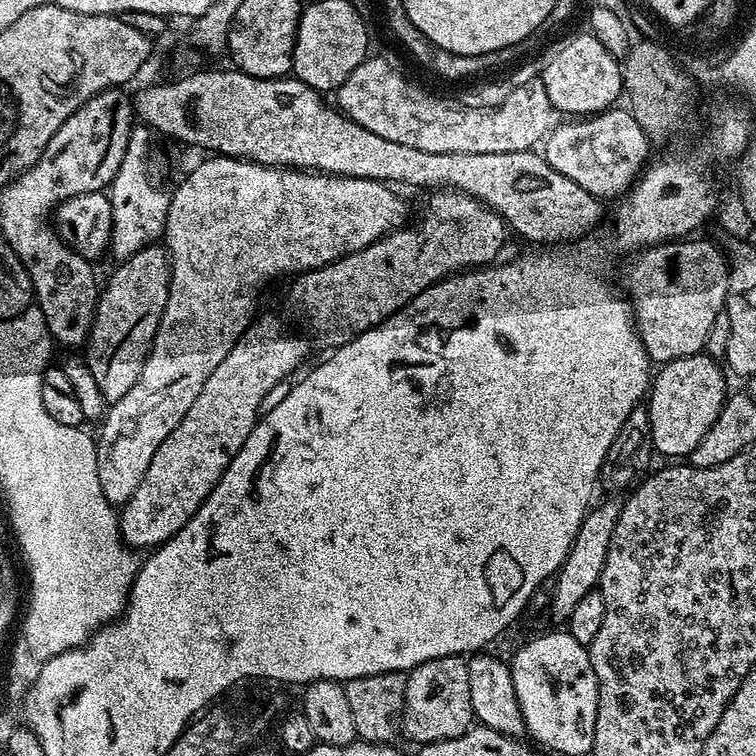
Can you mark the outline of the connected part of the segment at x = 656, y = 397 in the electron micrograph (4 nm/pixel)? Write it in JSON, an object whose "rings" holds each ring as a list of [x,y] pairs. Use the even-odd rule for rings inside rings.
{"rings":[[[704,352],[671,360],[655,373],[646,396],[648,435],[653,449],[668,458],[691,457],[694,446],[706,438],[706,430],[714,426],[726,399],[724,372],[717,361]]]}

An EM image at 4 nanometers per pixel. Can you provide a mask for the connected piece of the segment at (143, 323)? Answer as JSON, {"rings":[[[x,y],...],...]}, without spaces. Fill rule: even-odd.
{"rings":[[[148,243],[129,260],[119,261],[96,302],[96,315],[86,341],[86,363],[90,366],[90,374],[94,374],[98,390],[109,402],[122,398],[122,394],[138,382],[138,374],[142,374],[142,366],[168,305],[170,261],[167,251],[158,245]]]}

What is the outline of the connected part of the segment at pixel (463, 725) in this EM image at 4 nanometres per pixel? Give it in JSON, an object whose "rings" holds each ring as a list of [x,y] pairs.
{"rings":[[[443,656],[422,662],[407,673],[407,678],[402,732],[417,740],[417,745],[452,740],[473,725],[475,716],[470,702],[469,668],[463,657]]]}

